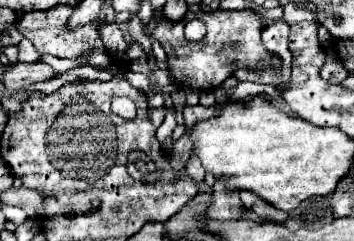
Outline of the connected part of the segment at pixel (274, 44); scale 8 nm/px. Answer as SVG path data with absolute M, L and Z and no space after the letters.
M274 20L272 24L262 28L262 42L264 42L266 50L274 52L282 58L282 74L280 76L272 76L270 72L260 72L258 76L254 76L248 70L236 70L234 76L238 80L252 80L256 84L272 84L272 86L286 84L290 80L290 64L292 64L292 54L288 50L288 32L290 32L290 26L284 20Z

